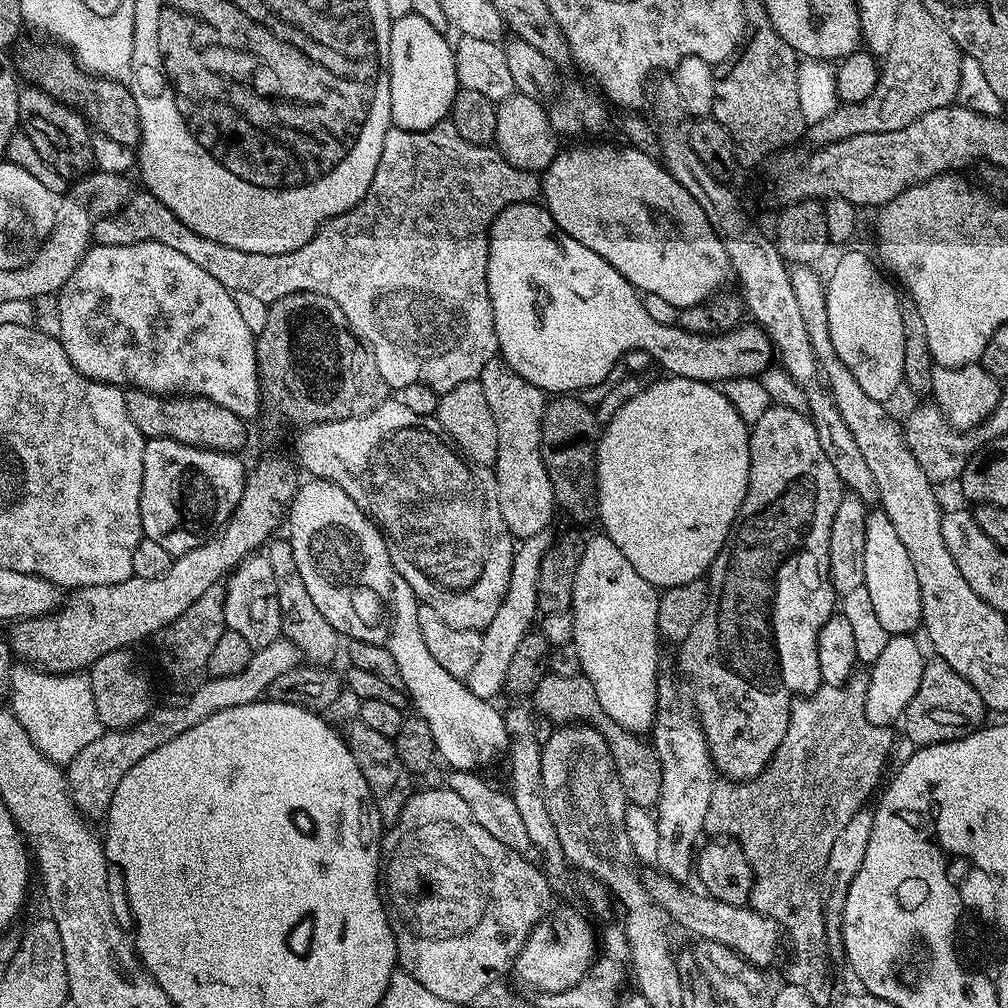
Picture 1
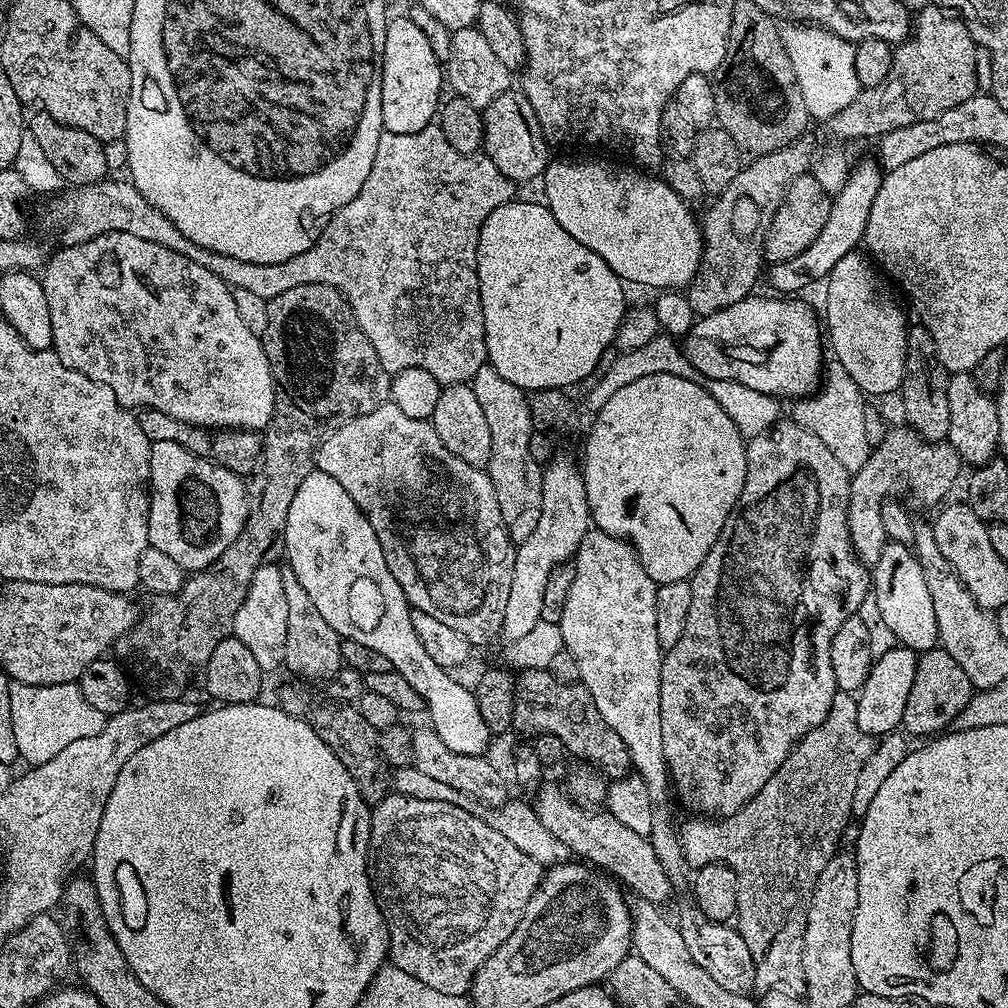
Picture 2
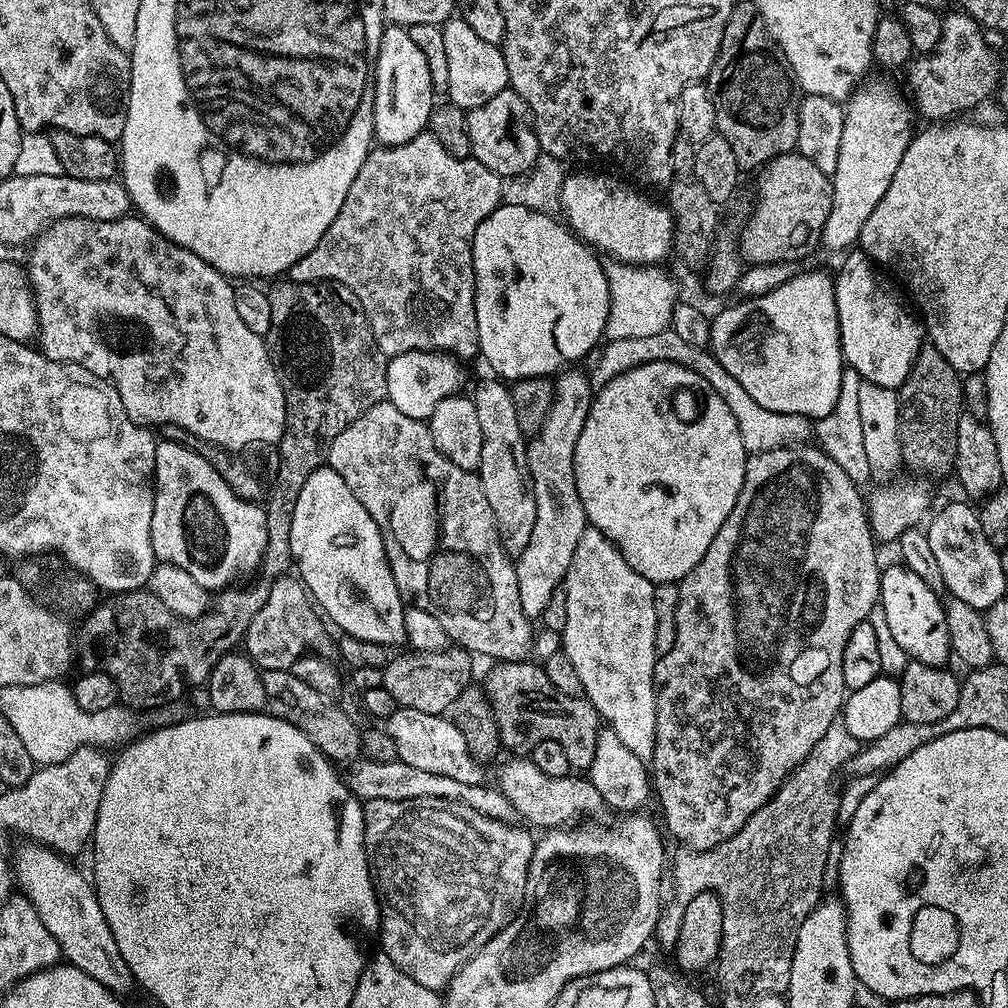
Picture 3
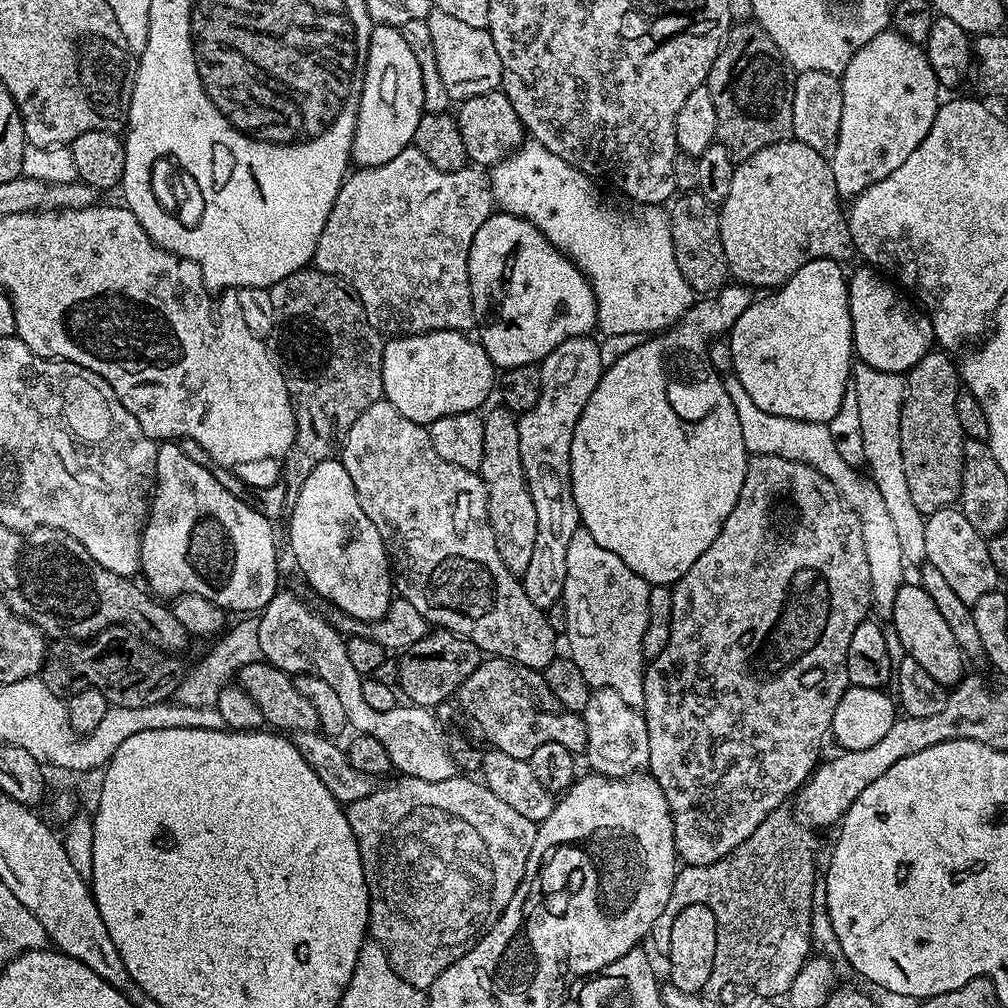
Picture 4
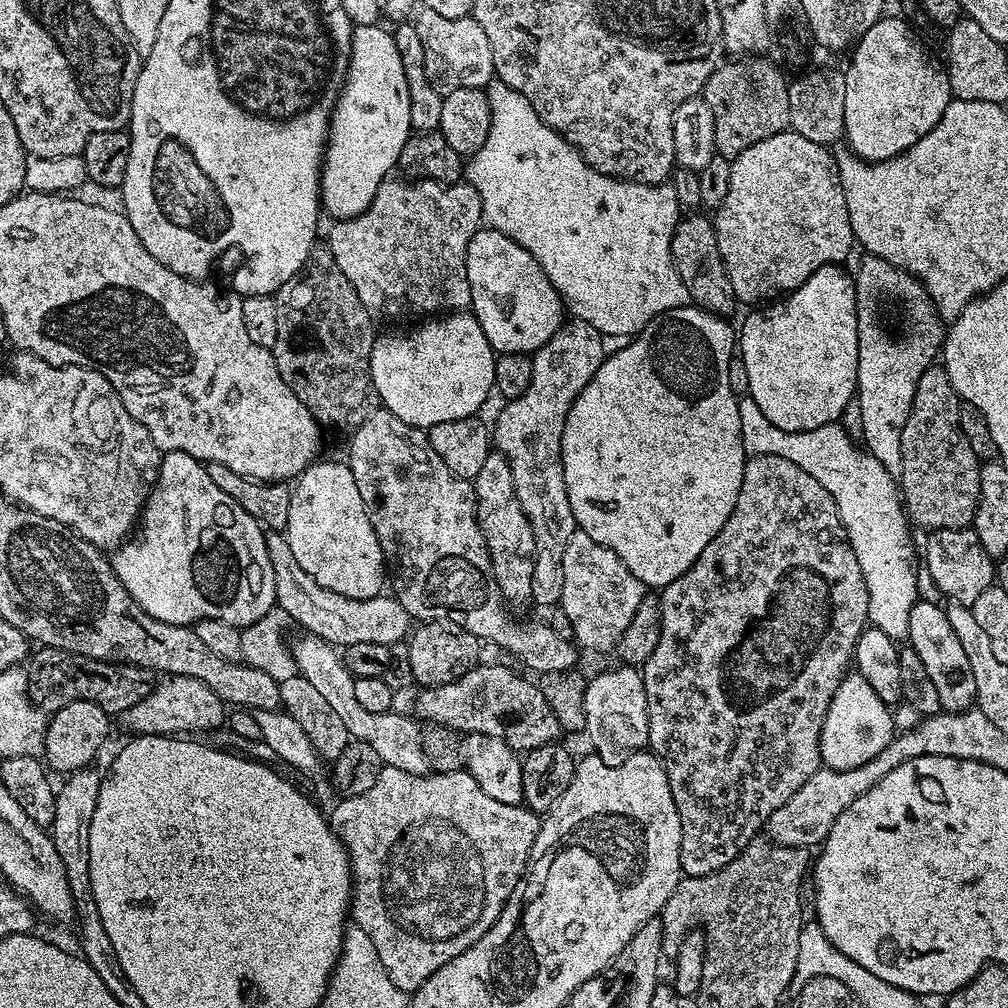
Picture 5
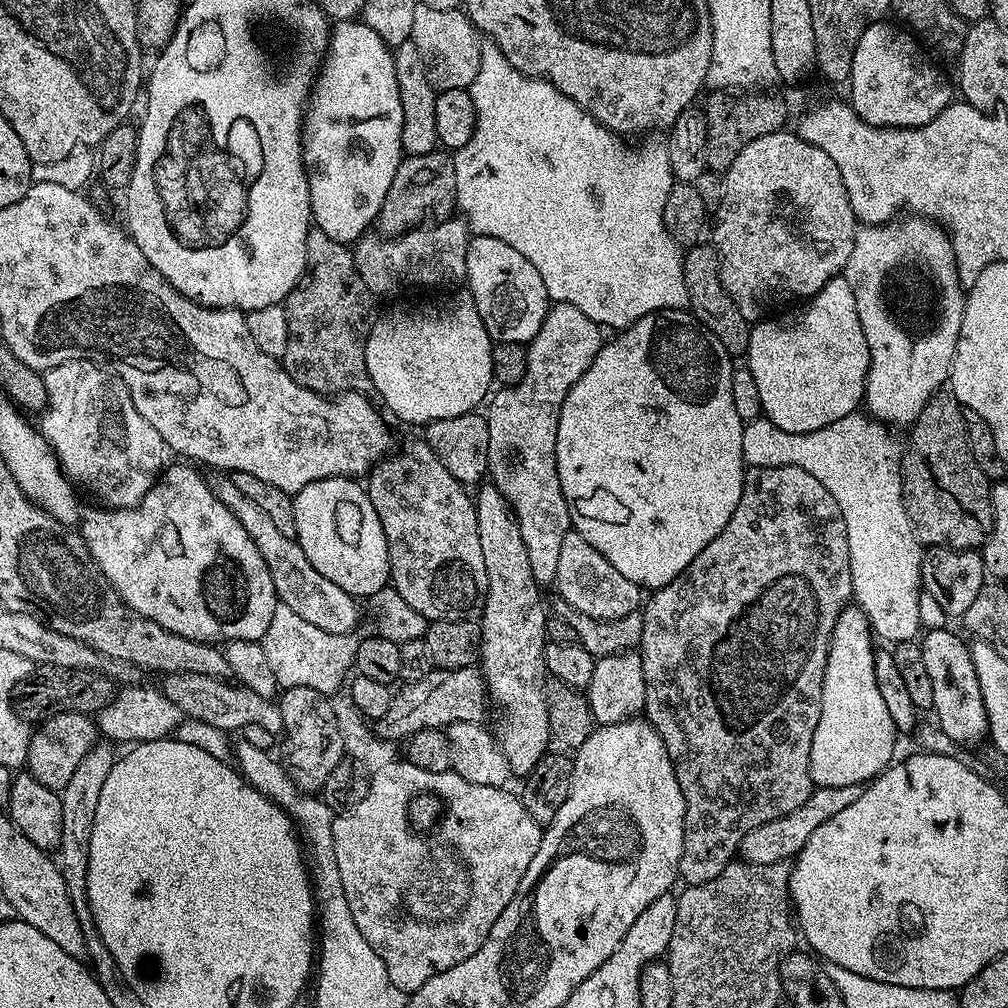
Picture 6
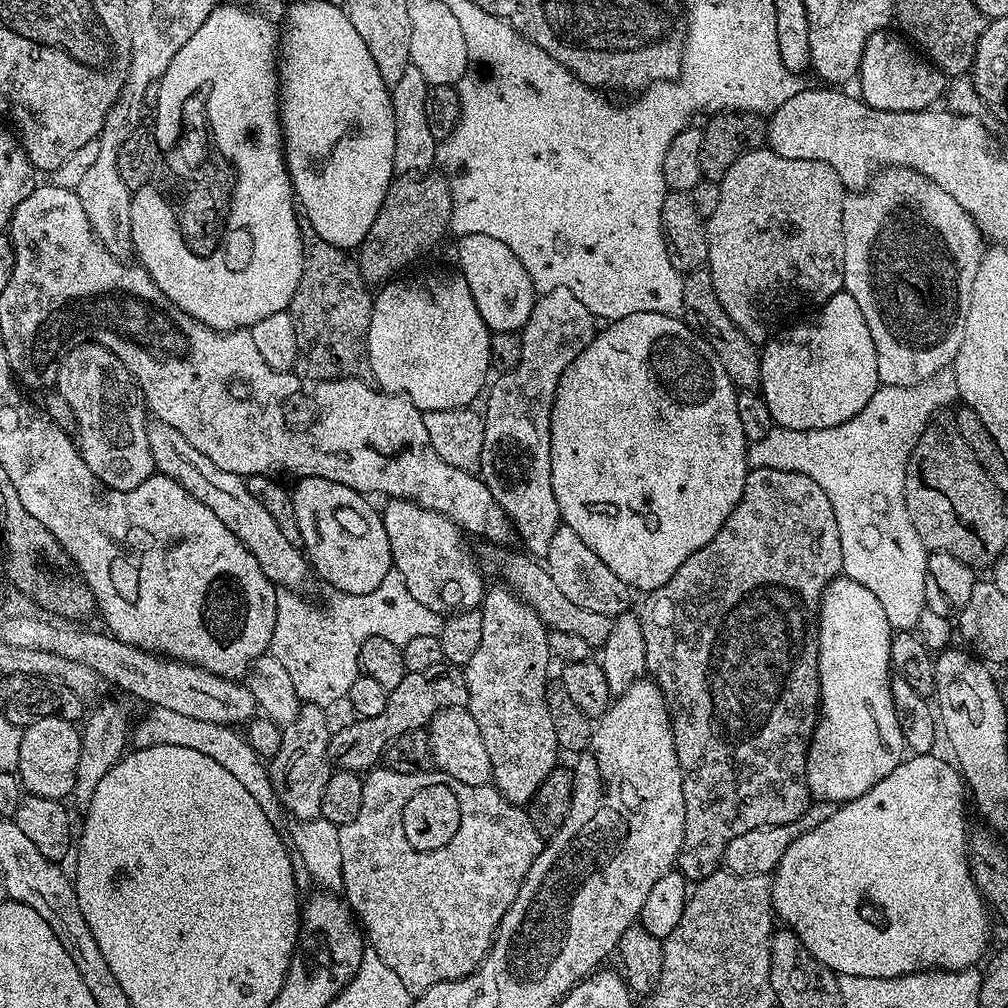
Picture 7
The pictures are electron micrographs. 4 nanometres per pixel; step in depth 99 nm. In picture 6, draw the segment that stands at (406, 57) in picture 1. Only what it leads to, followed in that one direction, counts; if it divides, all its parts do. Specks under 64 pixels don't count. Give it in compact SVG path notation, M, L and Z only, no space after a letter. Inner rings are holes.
M363 19L339 21L331 29L328 38L328 51L324 57L324 63L316 74L312 95L308 97L304 114L304 131L302 133L302 147L304 149L303 175L310 186L310 206L312 207L312 222L315 227L321 228L334 242L342 242L351 245L369 231L368 228L377 223L382 202L386 198L386 190L390 190L390 182L394 182L394 174L398 170L400 161L404 156L402 146L402 98L398 98L398 74L394 74L394 52L382 38L370 26L364 24Z

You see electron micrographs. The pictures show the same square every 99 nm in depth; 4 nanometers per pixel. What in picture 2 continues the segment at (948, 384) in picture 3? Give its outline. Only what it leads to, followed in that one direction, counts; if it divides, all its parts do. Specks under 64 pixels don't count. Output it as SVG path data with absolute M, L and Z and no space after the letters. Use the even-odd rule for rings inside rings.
M916 322L908 328L906 350L908 355L905 358L904 380L899 386L898 397L900 396L900 404L904 407L904 416L908 419L905 420L907 427L919 432L925 440L933 442L947 441L948 431L950 430L950 398L948 397L948 377L950 373L945 370L942 362L936 357L934 338L931 336L930 330L926 330L924 324Z

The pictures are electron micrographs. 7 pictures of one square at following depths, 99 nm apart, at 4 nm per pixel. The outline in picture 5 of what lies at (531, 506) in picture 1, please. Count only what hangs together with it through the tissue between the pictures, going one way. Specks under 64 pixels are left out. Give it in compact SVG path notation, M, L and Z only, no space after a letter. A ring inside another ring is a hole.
M495 450L489 452L482 470L478 470L474 487L476 489L476 517L490 554L491 576L498 582L505 605L524 603L527 605L532 599L536 539L534 530L522 510L522 502L518 502L510 462L501 452Z

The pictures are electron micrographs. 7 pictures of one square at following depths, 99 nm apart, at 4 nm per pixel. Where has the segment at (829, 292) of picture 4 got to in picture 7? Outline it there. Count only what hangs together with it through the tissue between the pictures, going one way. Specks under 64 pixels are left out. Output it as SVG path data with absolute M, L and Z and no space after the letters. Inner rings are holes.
M841 290L825 302L821 312L824 313L820 316L820 325L800 324L781 336L773 335L760 352L758 392L769 407L772 423L777 428L814 430L838 426L854 418L854 414L858 414L858 410L862 410L862 406L866 406L866 402L870 402L870 398L874 398L880 389L874 338L870 338L870 326L866 326L866 318L862 318L858 302L854 302L848 292Z

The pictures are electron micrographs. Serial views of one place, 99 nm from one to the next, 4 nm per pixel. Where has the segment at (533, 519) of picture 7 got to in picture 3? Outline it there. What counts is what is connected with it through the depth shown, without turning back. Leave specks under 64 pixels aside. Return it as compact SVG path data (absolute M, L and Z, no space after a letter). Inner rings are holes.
M576 366L565 367L555 377L556 393L550 414L546 416L542 430L527 441L536 517L534 534L530 542L526 542L526 550L515 557L514 563L518 578L518 598L522 610L529 618L540 618L551 596L563 585L570 558L574 558L578 538L582 538L586 527L584 507L578 498L578 486L574 478L574 446L578 446L578 434L582 434L582 426L586 426L594 389L589 373L579 372L578 369Z

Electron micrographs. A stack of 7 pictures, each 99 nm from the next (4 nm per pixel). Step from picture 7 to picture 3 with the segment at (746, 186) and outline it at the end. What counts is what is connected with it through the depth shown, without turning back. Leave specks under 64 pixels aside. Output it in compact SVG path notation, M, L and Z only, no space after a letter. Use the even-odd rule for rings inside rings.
M787 152L770 163L765 164L759 173L760 185L756 188L756 209L748 216L744 224L744 233L738 236L738 247L741 256L748 264L769 264L770 262L800 262L803 256L811 254L821 247L820 231L826 226L832 205L832 181L810 158L799 152Z

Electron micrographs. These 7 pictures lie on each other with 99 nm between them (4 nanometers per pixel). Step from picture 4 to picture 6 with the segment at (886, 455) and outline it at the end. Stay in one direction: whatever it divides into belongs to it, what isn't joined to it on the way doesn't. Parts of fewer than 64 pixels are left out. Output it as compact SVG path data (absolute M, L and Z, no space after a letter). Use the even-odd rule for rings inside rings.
M921 218L914 226L908 226L906 228L906 244L896 244L894 238L892 238L892 244L884 244L882 238L884 238L882 232L874 232L872 224L857 227L854 250L850 250L850 262L846 262L842 275L850 282L850 290L854 290L854 298L858 302L858 318L862 322L862 334L866 334L866 346L870 350L870 366L868 367L868 377L864 387L863 403L866 408L868 404L869 409L867 408L867 411L881 424L889 426L904 424L904 426L910 426L916 421L918 414L922 414L926 402L930 402L930 398L949 383L952 374L952 363L954 362L954 350L958 346L958 334L962 330L966 288L965 285L960 283L960 275L956 269L956 259L952 249L952 239L948 237L947 231L939 223L928 218ZM910 258L916 258L922 264L928 264L928 268L936 276L938 290L942 292L940 310L942 310L944 320L948 316L948 324L942 324L944 328L938 328L936 334L928 338L928 354L914 354L914 350L910 348L908 338L898 328L892 326L892 322L886 318L886 312L882 308L882 282L884 282L884 276L894 266L910 262Z

